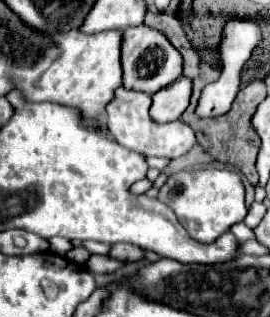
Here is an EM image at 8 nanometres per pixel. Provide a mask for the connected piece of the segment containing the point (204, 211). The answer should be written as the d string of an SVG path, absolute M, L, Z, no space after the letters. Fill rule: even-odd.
M204 169L204 171L178 171L158 191L158 201L168 205L188 235L196 241L216 241L222 233L230 231L234 223L240 223L248 209L244 205L244 185L238 173L228 169Z

